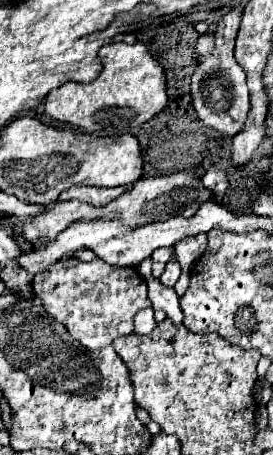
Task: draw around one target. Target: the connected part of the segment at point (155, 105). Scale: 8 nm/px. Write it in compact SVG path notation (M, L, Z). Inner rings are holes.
M113 42L99 50L103 62L103 74L91 84L67 82L57 90L51 90L45 98L45 114L77 126L87 134L95 136L119 136L129 132L129 128L139 128L141 124L155 118L169 102L167 78L159 60L145 48L145 44L125 44Z

